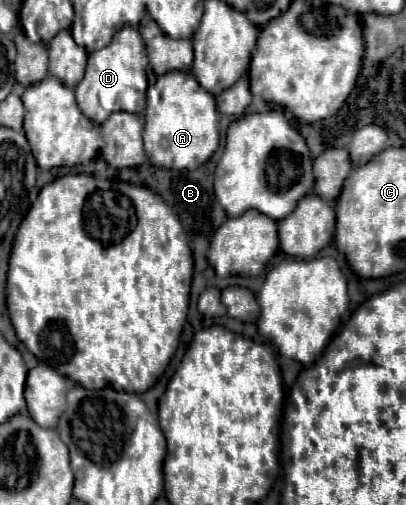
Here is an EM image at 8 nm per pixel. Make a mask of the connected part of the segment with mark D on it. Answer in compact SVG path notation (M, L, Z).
M125 25L123 29L119 29L111 43L99 51L89 53L89 63L85 69L85 77L83 81L75 87L75 97L77 97L77 105L81 109L81 113L91 119L93 123L103 123L113 111L127 111L127 113L143 113L145 111L145 91L148 88L147 75L147 53L145 53L145 43L139 35L139 31L131 25Z

